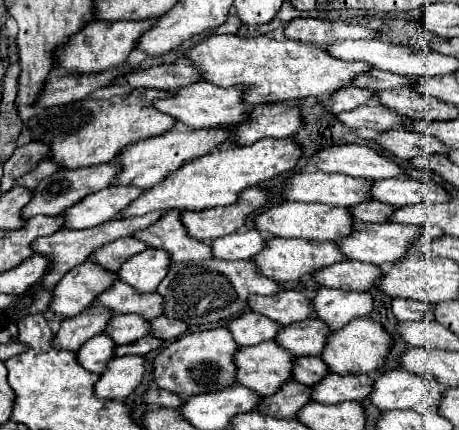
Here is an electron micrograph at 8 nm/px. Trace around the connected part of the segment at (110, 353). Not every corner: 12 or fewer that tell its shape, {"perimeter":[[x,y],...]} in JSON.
{"perimeter":[[96,335],[78,349],[78,361],[102,373],[114,359],[116,343]]}

